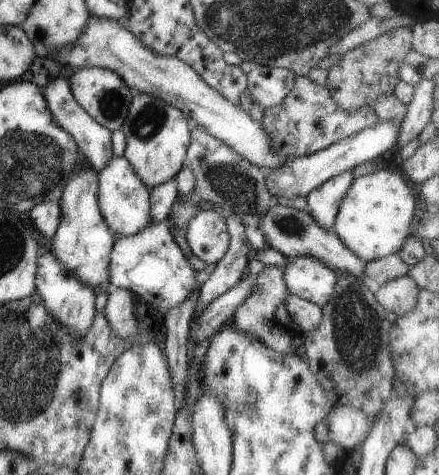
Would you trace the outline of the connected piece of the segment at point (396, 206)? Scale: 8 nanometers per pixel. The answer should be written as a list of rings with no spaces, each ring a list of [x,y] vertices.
[[[379,170],[368,173],[368,175],[362,175],[362,177],[356,177],[346,189],[340,201],[332,231],[336,238],[342,244],[345,244],[360,260],[368,263],[371,260],[396,254],[402,249],[405,237],[412,232],[411,221],[414,218],[416,199],[419,197],[404,180],[398,173]]]

